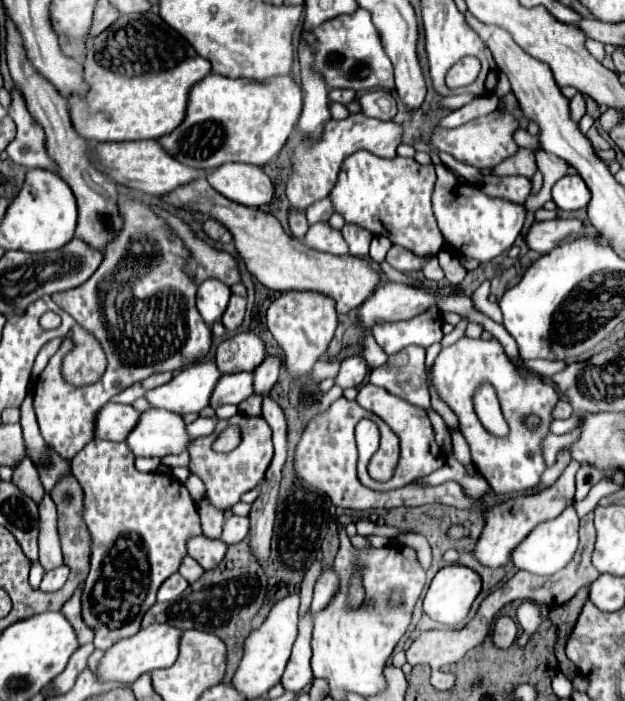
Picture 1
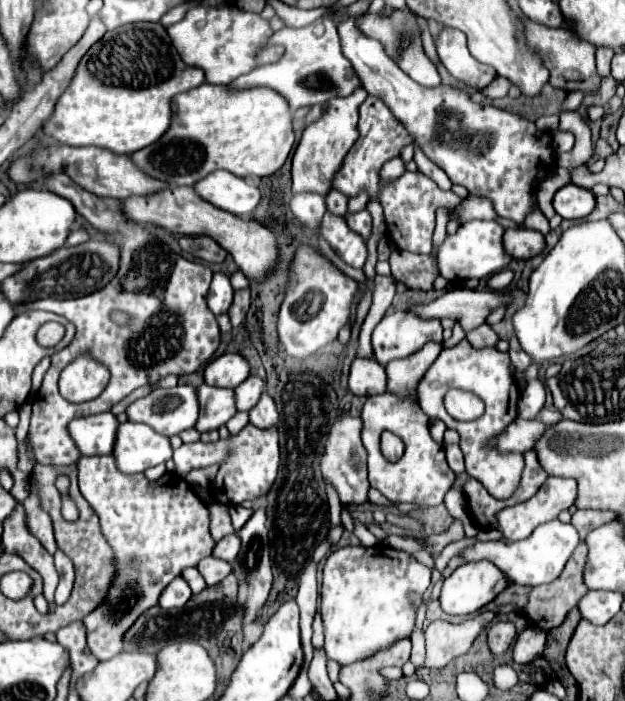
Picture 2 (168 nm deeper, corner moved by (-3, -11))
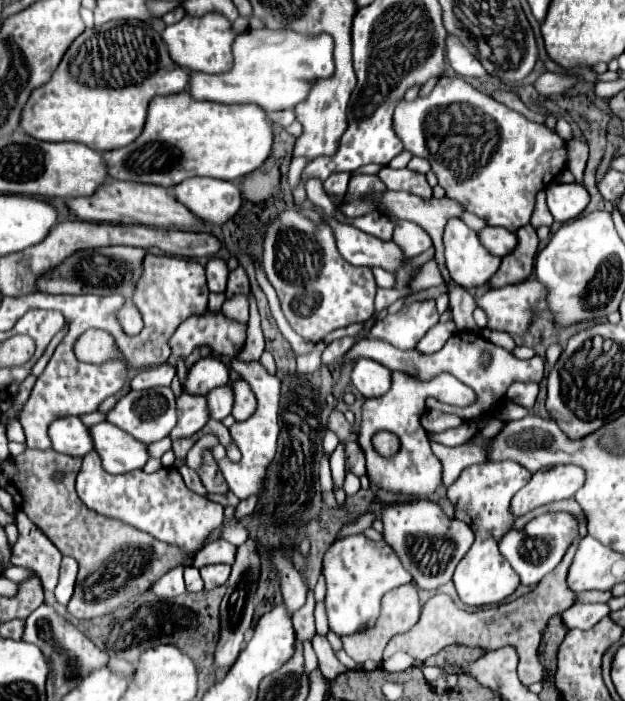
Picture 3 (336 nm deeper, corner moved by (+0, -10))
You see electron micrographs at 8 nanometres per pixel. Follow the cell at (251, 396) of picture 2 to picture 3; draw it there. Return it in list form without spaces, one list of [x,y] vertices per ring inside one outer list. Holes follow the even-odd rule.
[[[219,386],[215,390],[211,390],[211,394],[207,394],[207,402],[211,402],[211,418],[223,420],[231,414],[233,410],[233,388],[227,386]]]

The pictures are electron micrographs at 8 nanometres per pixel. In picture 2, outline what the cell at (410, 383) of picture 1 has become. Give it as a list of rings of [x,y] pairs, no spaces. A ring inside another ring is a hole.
[[[426,343],[420,351],[412,353],[410,357],[390,361],[386,365],[388,373],[388,391],[398,395],[416,397],[416,385],[424,377],[426,369],[436,361],[442,351],[442,343]]]

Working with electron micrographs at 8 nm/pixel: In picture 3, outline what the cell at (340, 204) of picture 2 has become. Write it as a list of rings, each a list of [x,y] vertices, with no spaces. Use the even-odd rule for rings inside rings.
[[[343,172],[343,174],[333,174],[333,178],[327,178],[327,182],[323,182],[323,188],[327,190],[327,194],[343,198],[343,194],[347,192],[347,184],[349,184],[351,174]]]

